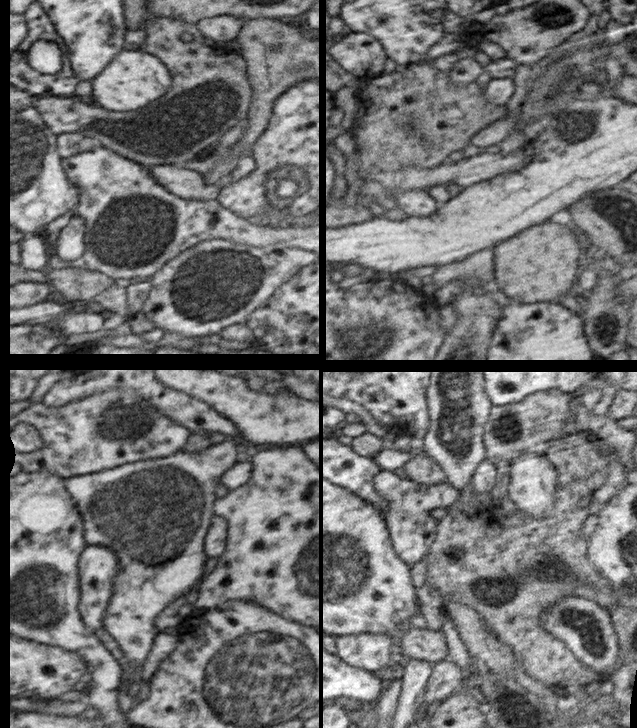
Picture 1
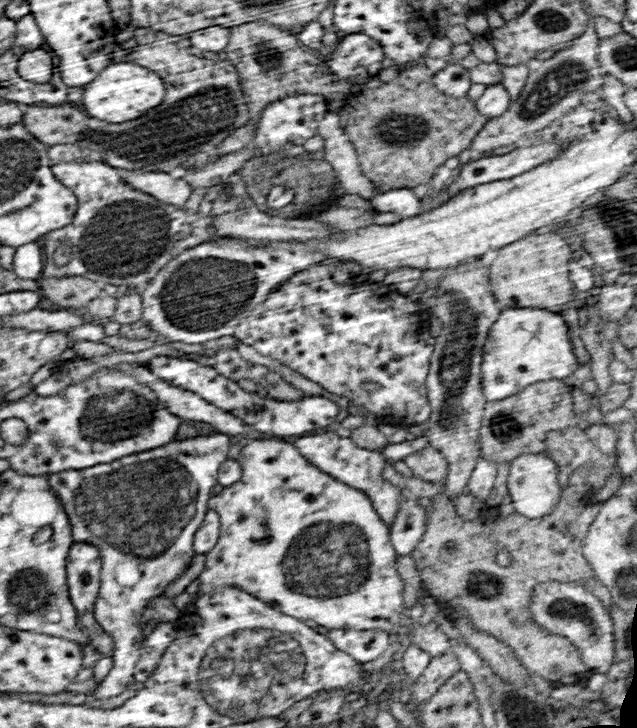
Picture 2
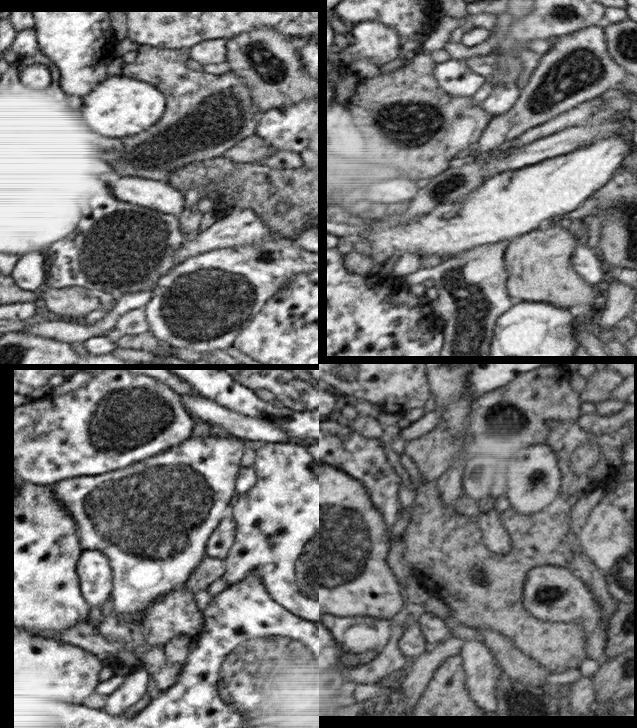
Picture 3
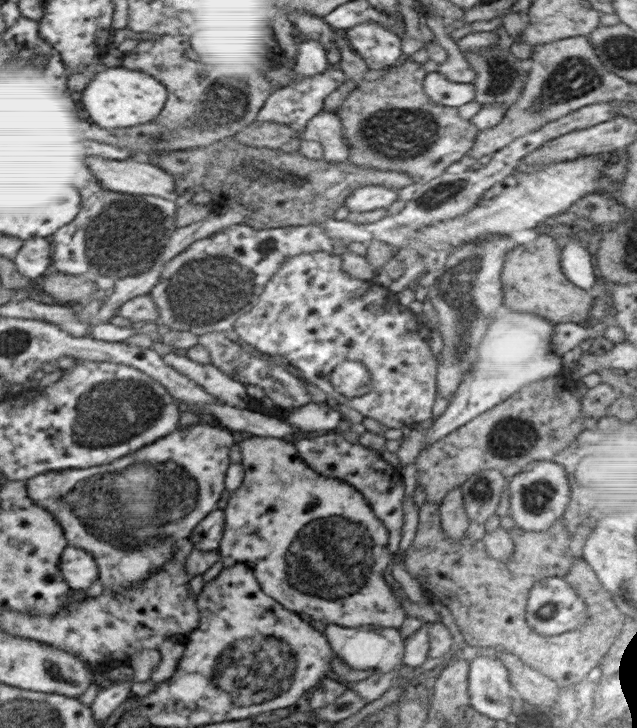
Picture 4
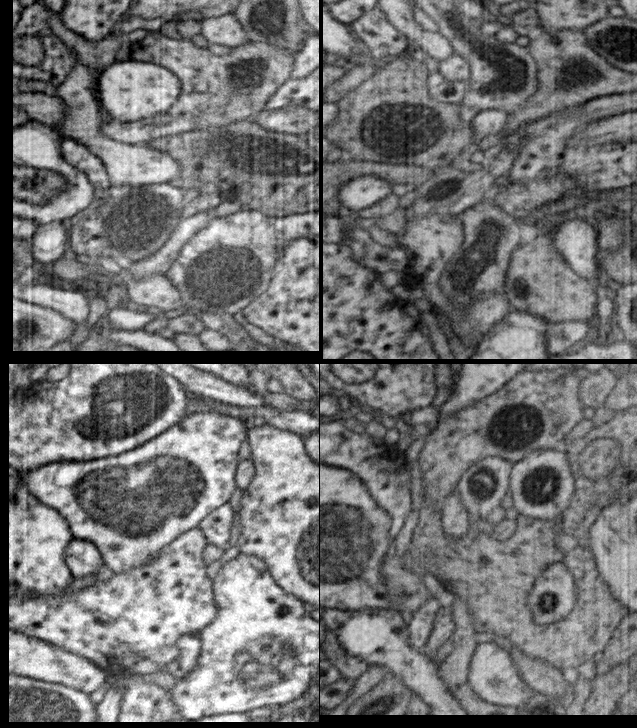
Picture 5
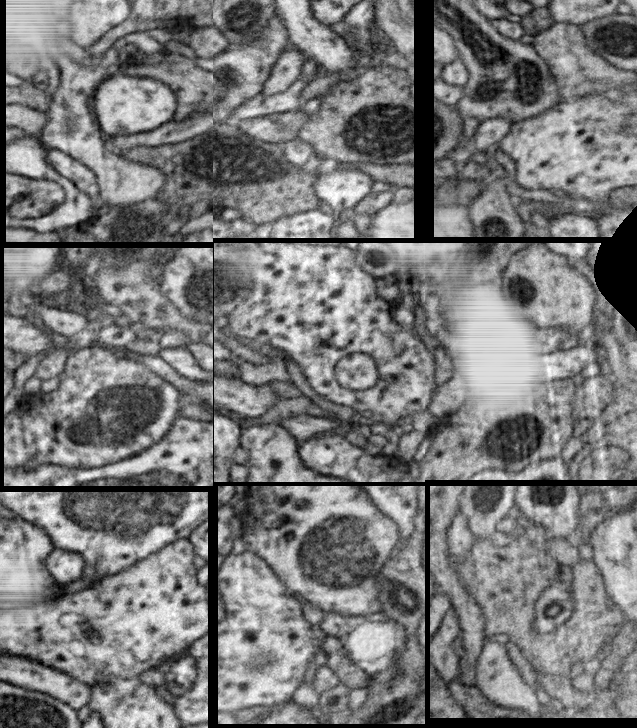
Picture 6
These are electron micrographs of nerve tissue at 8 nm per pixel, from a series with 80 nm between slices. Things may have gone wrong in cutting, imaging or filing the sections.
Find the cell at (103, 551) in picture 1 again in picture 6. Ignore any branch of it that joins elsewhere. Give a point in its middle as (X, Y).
(65, 566)

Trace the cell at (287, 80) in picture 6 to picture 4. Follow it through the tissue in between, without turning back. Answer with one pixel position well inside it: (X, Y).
(311, 61)

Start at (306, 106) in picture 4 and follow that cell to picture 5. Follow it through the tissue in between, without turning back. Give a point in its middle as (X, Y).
(311, 92)

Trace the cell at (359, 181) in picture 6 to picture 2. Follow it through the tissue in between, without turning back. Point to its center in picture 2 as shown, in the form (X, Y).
(403, 202)

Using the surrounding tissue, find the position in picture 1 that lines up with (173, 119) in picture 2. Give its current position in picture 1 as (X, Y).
(182, 109)

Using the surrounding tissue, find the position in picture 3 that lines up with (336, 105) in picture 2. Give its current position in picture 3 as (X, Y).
(344, 97)

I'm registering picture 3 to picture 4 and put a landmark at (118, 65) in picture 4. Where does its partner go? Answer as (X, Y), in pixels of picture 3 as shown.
(117, 77)

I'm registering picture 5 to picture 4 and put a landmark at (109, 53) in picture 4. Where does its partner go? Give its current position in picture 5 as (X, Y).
(122, 40)

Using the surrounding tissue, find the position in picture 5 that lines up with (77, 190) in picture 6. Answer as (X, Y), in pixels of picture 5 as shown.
(85, 178)

